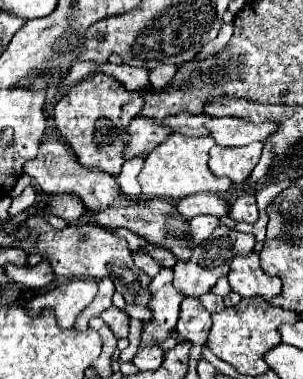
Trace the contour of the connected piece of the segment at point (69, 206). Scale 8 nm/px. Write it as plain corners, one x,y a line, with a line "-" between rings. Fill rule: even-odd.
51,196
45,208
67,222
77,222
87,212
85,206
73,196

